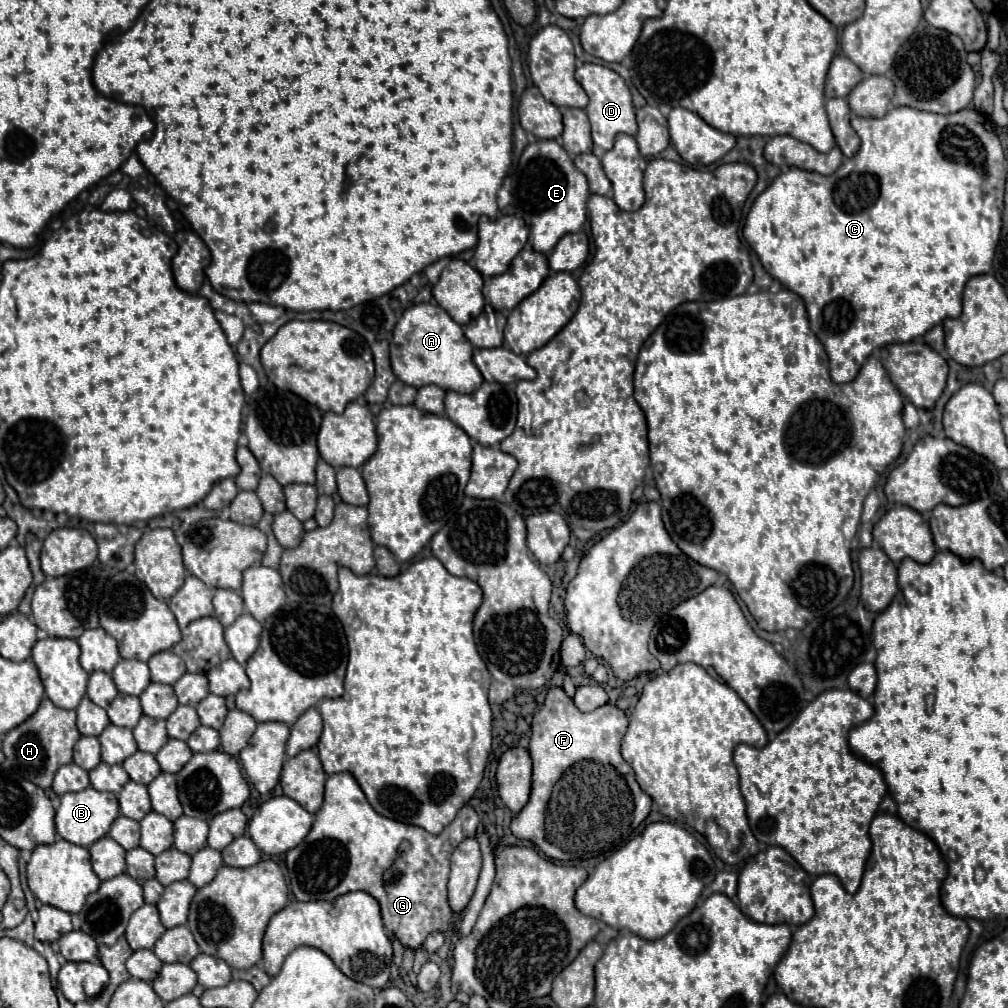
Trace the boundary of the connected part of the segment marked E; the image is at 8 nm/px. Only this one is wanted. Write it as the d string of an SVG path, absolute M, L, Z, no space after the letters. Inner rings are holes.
M538 140L528 144L518 160L518 172L518 216L528 222L532 248L548 254L564 234L578 232L586 220L586 200L590 196L586 176L574 166L566 150L556 140Z

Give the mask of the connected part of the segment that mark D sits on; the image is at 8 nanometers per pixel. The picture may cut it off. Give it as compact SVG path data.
M582 64L576 68L576 80L580 86L586 90L590 102L586 106L588 120L592 124L592 140L596 146L610 150L614 144L616 134L636 134L636 116L634 116L634 106L632 106L632 96L624 80L610 68L600 66L600 64Z

